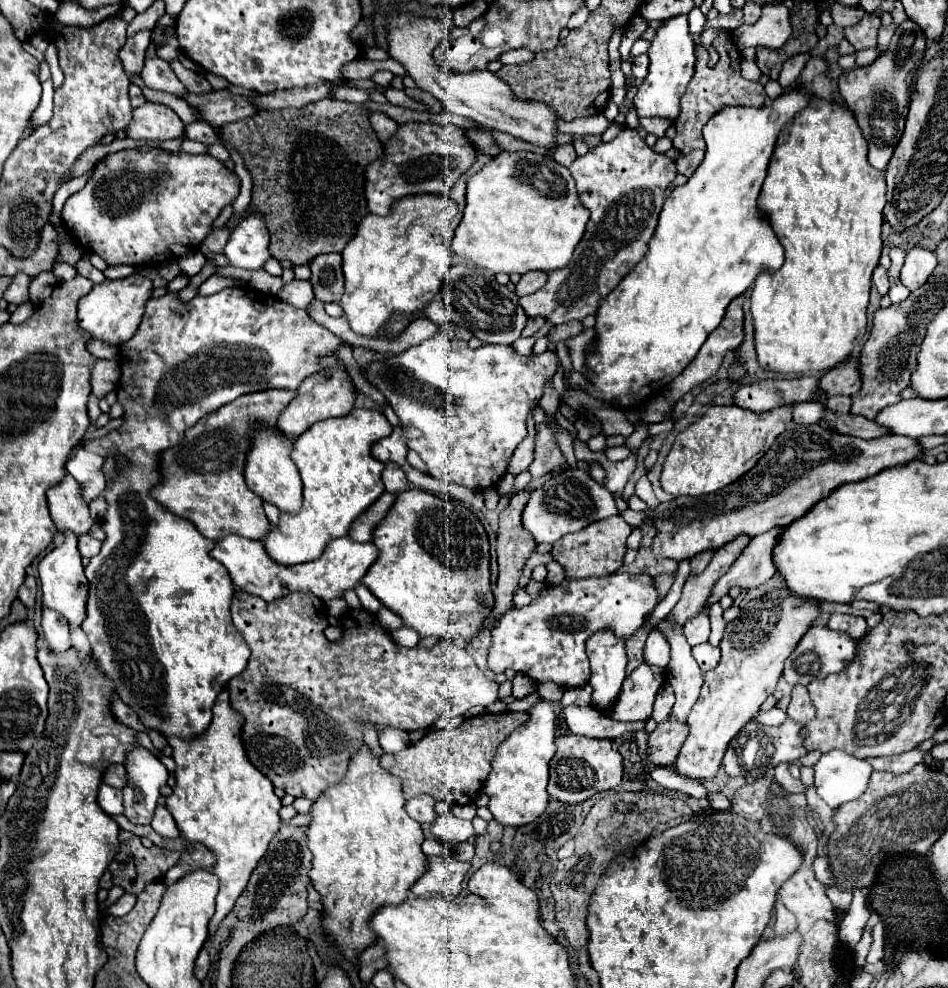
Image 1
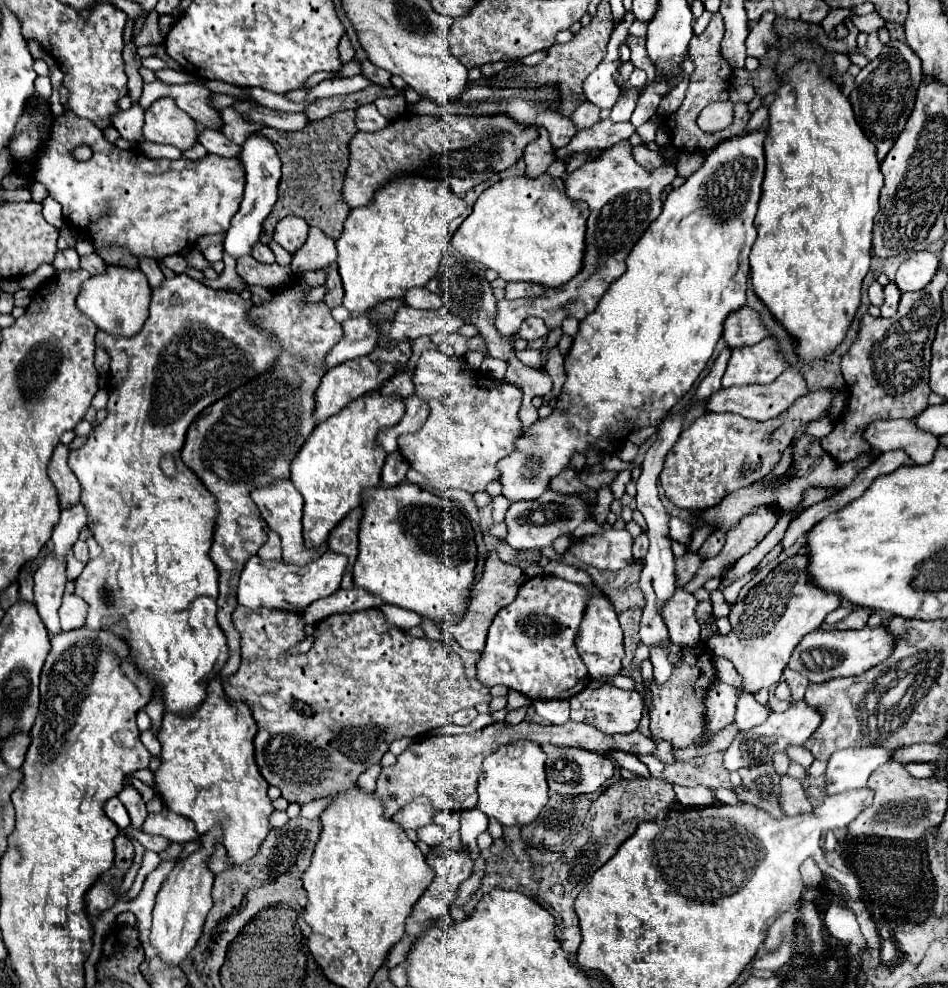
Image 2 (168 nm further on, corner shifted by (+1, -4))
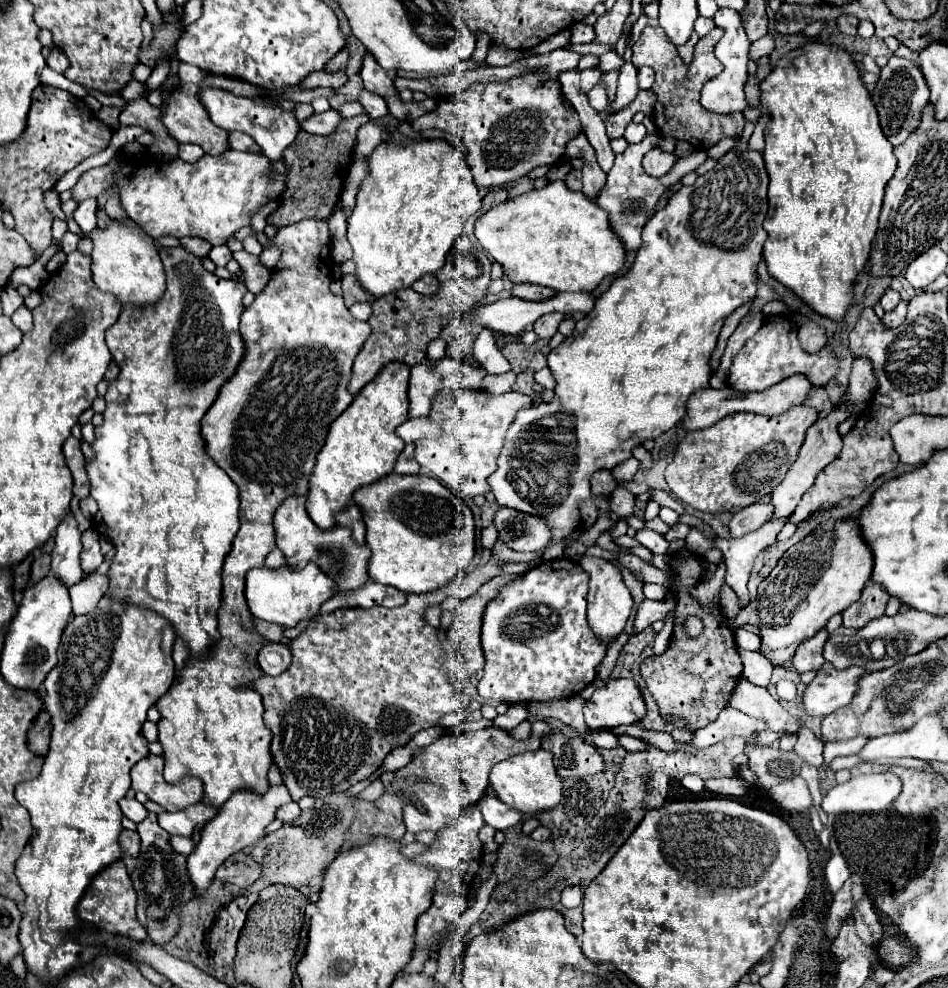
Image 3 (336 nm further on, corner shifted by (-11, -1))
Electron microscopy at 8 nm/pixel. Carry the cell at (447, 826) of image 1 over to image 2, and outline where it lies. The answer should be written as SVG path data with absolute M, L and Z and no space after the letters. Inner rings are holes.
M435 822L429 824L429 826L425 826L425 828L419 828L417 834L419 834L419 838L421 838L423 842L427 842L429 846L441 844L441 842L445 842L445 838L447 838L445 830L443 830L439 824L435 824Z

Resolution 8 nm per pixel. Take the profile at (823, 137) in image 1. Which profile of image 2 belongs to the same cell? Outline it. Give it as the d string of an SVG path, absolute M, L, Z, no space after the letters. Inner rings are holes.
M799 62L789 70L789 76L783 80L783 86L777 92L777 98L769 104L769 134L765 138L765 158L767 170L763 180L763 194L759 200L759 210L755 216L757 240L753 244L749 262L751 262L751 282L759 300L769 308L773 318L793 336L797 342L795 352L803 362L815 362L831 354L843 340L845 330L849 330L859 306L861 306L861 284L871 266L871 244L873 244L873 220L879 212L879 192L883 188L883 174L879 170L879 162L875 158L875 146L865 138L861 128L855 122L853 108L847 96L841 94L837 84L823 78L819 68L813 62Z

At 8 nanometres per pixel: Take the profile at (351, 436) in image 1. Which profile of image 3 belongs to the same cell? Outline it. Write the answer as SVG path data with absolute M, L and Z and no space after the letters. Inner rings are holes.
M387 363L383 371L363 387L353 403L331 423L327 441L317 455L311 489L307 495L307 513L321 529L335 525L335 513L345 509L353 493L391 473L405 443L395 435L395 427L409 419L409 367L405 363Z

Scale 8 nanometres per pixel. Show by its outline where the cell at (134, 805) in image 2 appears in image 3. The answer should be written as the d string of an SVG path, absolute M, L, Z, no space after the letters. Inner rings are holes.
M149 813L149 817L137 825L137 833L141 837L141 853L137 869L131 873L137 893L137 919L153 943L165 945L177 935L181 927L181 909L195 899L195 887L187 875L187 857L173 851L169 843L171 835L159 827L155 813Z

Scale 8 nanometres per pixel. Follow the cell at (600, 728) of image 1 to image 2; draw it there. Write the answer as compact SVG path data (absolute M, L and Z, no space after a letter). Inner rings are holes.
M535 700L533 708L551 724L565 724L569 720L569 700Z

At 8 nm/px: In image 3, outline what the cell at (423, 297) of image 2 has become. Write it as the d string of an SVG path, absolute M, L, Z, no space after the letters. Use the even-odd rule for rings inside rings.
M423 275L423 279L417 279L413 283L413 289L421 295L433 295L439 289L439 281L435 275Z

